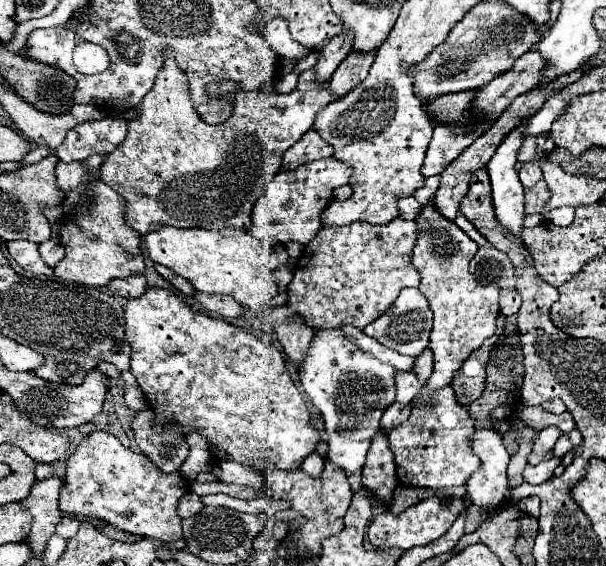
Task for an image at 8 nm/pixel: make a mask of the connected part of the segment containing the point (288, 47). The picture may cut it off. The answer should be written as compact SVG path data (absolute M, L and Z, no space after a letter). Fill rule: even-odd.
M275 18L271 20L271 24L263 30L263 36L269 40L271 48L287 60L299 60L305 58L309 52L307 48L303 48L301 44L295 44L295 40L291 40L291 34L287 30L287 22L283 18Z

